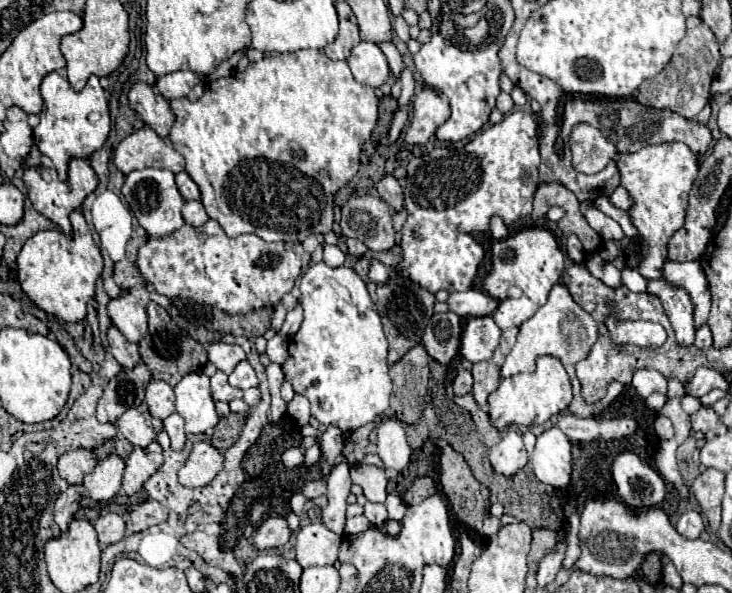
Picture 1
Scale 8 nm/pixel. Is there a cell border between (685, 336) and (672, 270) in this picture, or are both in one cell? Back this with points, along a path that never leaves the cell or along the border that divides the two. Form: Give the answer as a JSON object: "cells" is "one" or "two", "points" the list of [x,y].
{"cells":"two","points":[[662,277],[666,278],[670,285],[682,286],[682,289],[689,293],[690,301],[694,304],[694,325],[696,329]]}

